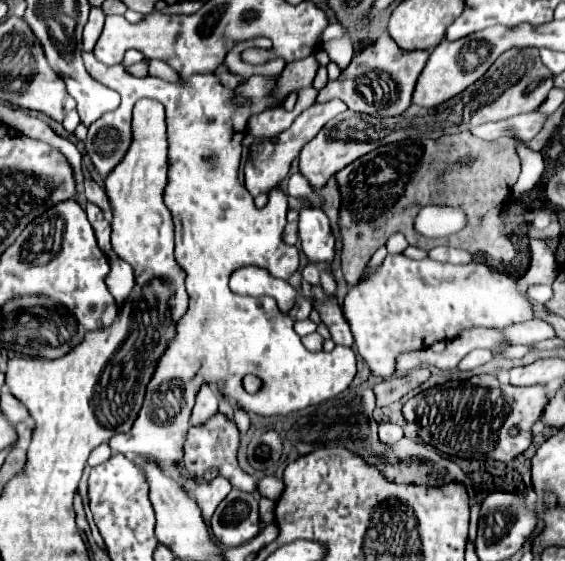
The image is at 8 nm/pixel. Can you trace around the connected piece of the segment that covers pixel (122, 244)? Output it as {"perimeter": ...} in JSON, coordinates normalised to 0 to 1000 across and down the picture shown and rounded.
{"perimeter":[[[246,176],[235,191],[235,216],[232,216],[232,258],[218,280],[218,287],[189,312],[186,319],[186,333],[189,333],[189,348],[200,369],[200,394],[196,394],[196,437],[200,447],[225,465],[228,472],[235,472],[239,480],[239,501],[242,501],[242,515],[239,519],[253,519],[257,512],[264,512],[264,504],[271,497],[292,501],[299,508],[299,515],[306,519],[306,526],[299,529],[296,551],[310,561],[324,561],[333,549],[333,524],[329,520],[327,483],[320,483],[317,469],[310,465],[306,455],[306,394],[303,394],[303,380],[288,362],[288,340],[292,340],[292,326],[296,326],[296,305],[299,305],[299,251],[296,251],[296,223],[292,223],[292,191],[285,191],[285,184],[267,180],[267,176]]]}

